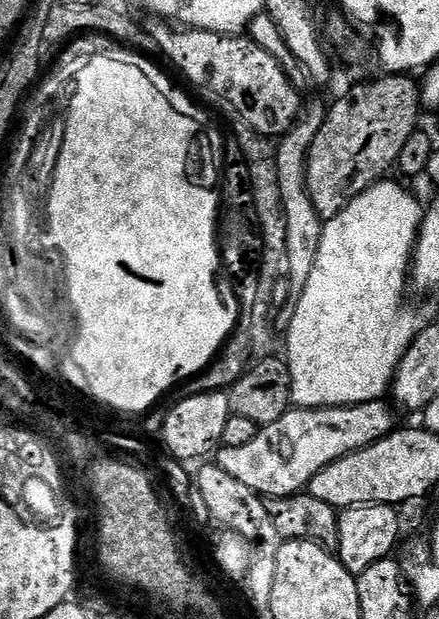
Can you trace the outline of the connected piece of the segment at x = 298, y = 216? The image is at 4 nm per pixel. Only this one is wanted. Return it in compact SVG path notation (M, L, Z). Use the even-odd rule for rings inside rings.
M312 105L309 109L307 106L301 112L292 130L279 138L274 149L276 166L278 167L278 195L282 199L282 211L286 219L286 243L282 252L286 258L288 285L292 288L291 296L293 298L302 295L302 291L310 279L310 271L314 271L314 259L318 259L318 247L322 247L324 221L310 199L308 184L304 181L304 176L308 170L310 147L314 143L318 131L322 131L325 116L325 106Z

